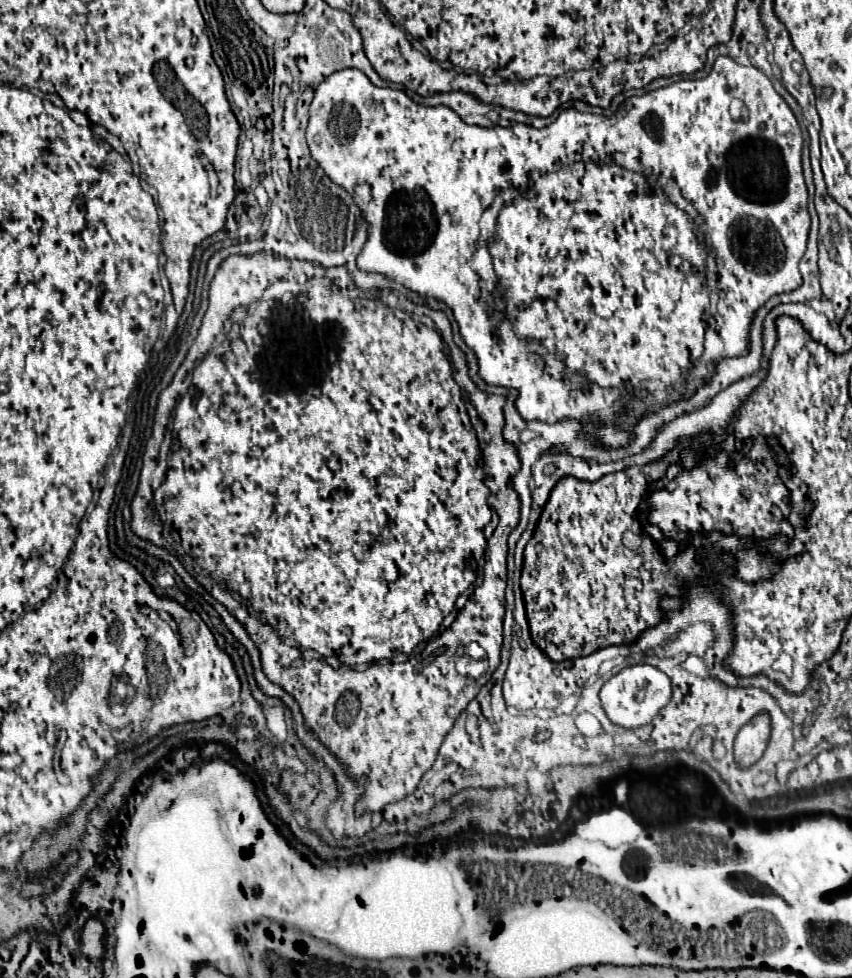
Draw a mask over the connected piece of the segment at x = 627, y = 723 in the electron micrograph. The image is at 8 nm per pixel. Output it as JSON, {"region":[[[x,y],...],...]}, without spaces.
{"region":[[[635,664],[623,668],[613,678],[609,678],[599,692],[599,698],[603,702],[603,710],[607,712],[613,724],[625,728],[637,728],[649,724],[657,716],[657,712],[671,700],[671,680],[665,672],[661,672],[655,666]]]}

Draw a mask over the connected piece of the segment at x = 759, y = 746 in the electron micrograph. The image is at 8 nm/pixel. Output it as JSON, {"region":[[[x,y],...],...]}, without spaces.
{"region":[[[761,712],[739,730],[735,742],[735,760],[741,766],[755,764],[767,748],[769,736],[771,736],[771,718],[769,714]]]}

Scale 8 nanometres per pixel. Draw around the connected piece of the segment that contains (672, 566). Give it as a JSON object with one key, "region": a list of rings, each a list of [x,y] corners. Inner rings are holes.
{"region":[[[663,458],[647,466],[631,466],[627,470],[607,474],[597,482],[581,482],[567,476],[551,492],[533,538],[525,546],[525,562],[521,572],[521,590],[533,642],[551,660],[561,662],[587,656],[613,644],[631,644],[643,630],[661,622],[663,614],[659,610],[659,600],[665,594],[683,592],[681,584],[697,574],[697,566],[693,566],[695,550],[691,546],[679,550],[673,558],[665,558],[659,552],[655,540],[643,530],[643,522],[637,520],[637,510],[643,496],[647,496],[649,482],[665,476],[669,464],[671,460]],[[627,530],[633,530],[641,536],[641,546],[637,550],[623,546],[621,536]]]}

